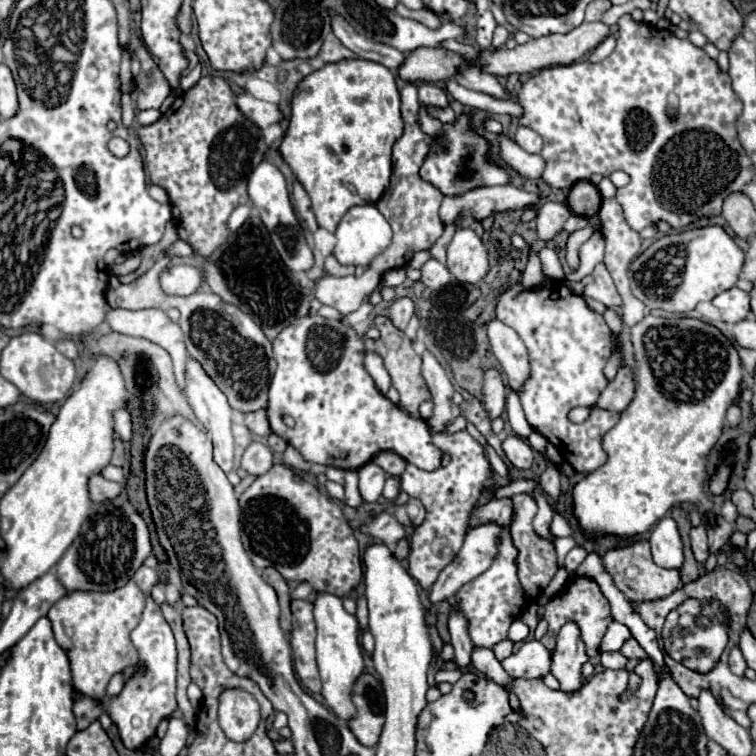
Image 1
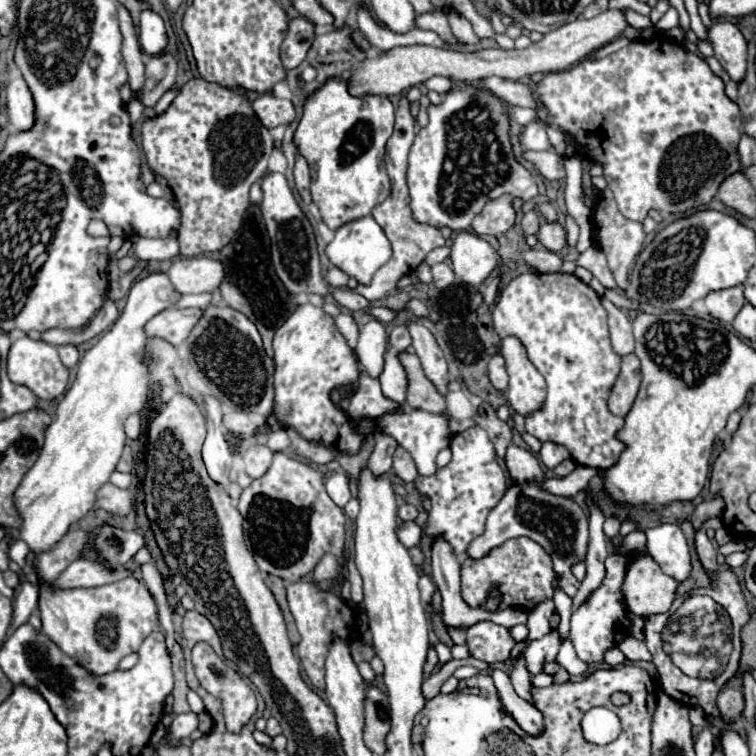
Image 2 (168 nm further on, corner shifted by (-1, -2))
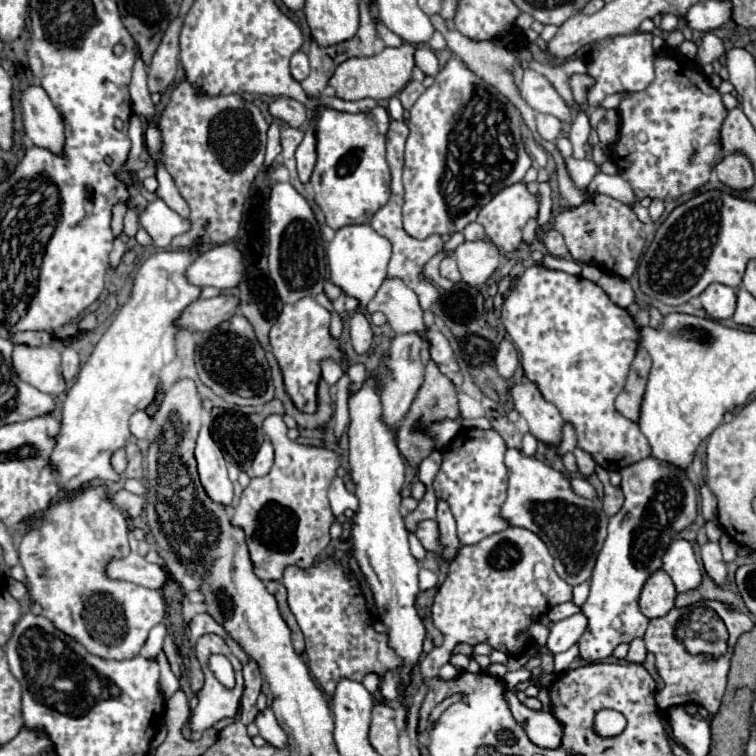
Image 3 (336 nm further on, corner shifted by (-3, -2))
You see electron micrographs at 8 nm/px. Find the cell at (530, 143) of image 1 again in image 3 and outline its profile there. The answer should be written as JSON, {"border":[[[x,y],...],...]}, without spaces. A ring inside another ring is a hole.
{"border":[[[537,113],[537,131],[543,139],[555,141],[561,133],[561,127],[563,127],[563,123],[557,117],[547,115],[547,113]]]}

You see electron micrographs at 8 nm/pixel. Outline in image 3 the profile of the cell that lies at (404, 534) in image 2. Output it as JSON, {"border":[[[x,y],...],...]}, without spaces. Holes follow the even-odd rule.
{"border":[[[435,519],[421,521],[415,535],[419,537],[419,541],[423,543],[423,547],[425,547],[427,551],[437,553],[437,551],[443,549],[443,545],[439,543],[439,527],[437,527],[437,521],[435,521]]]}

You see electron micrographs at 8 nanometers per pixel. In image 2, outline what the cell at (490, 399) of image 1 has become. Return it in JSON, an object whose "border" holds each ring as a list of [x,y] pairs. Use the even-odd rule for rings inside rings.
{"border":[[[497,353],[491,361],[489,361],[489,379],[491,379],[491,385],[497,389],[497,391],[507,391],[507,371],[505,371],[505,361],[501,357],[501,353]]]}

